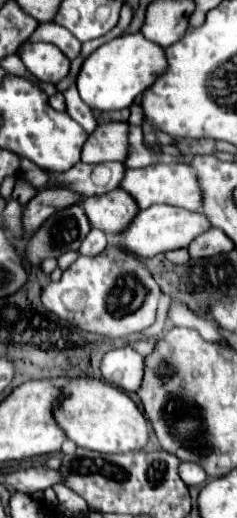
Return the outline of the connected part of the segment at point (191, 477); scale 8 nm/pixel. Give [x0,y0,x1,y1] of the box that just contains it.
[180,463,208,485]

